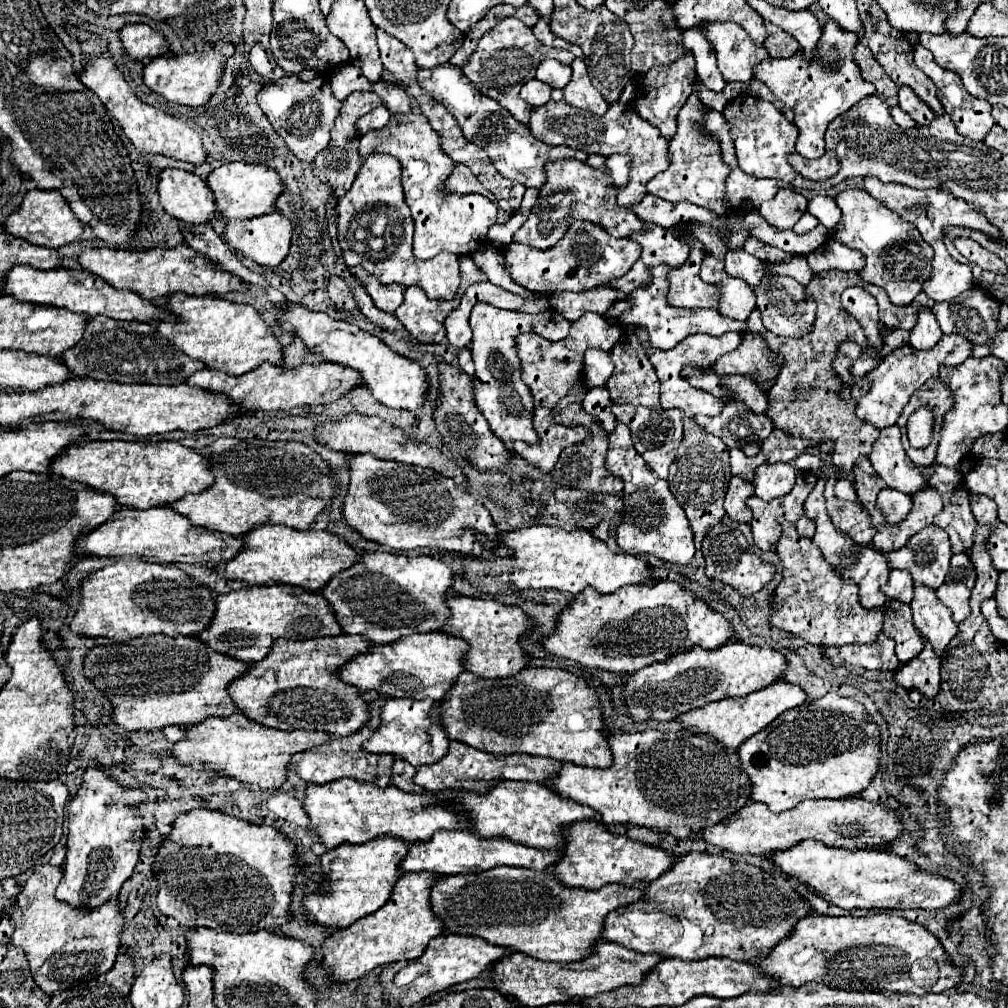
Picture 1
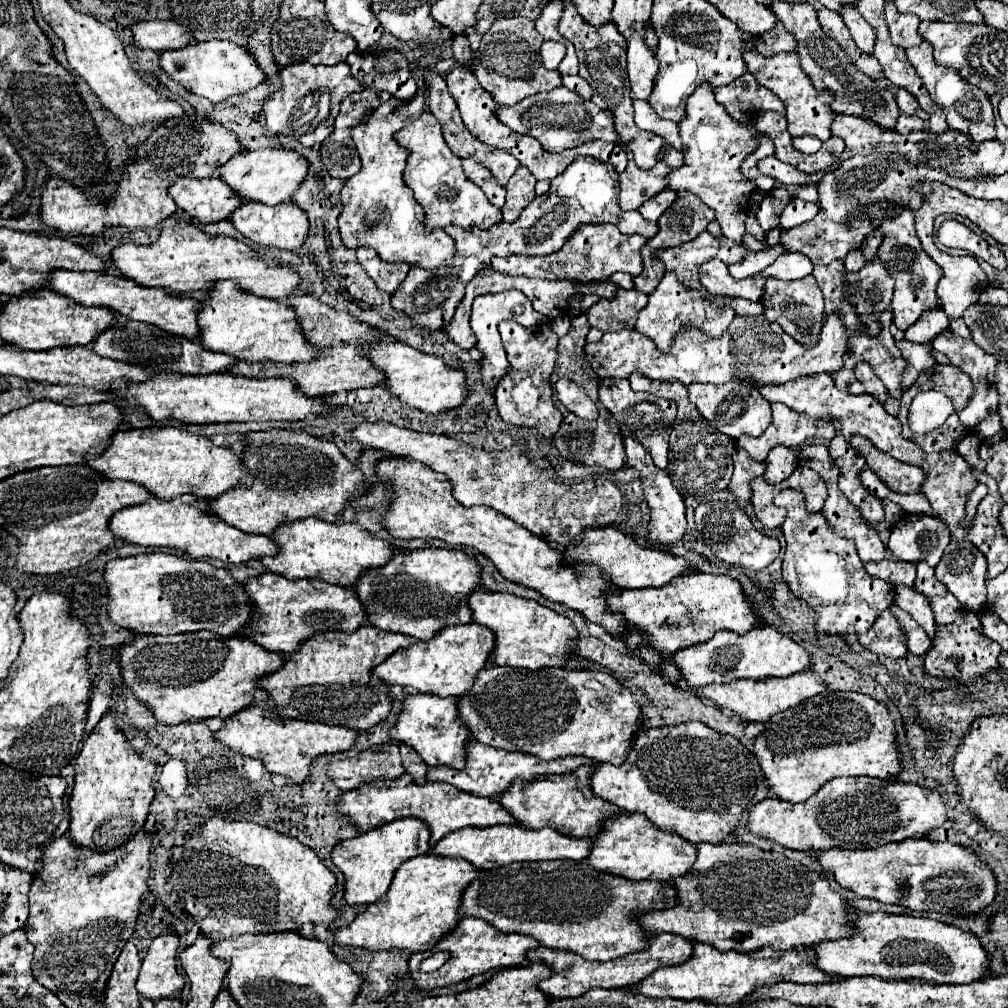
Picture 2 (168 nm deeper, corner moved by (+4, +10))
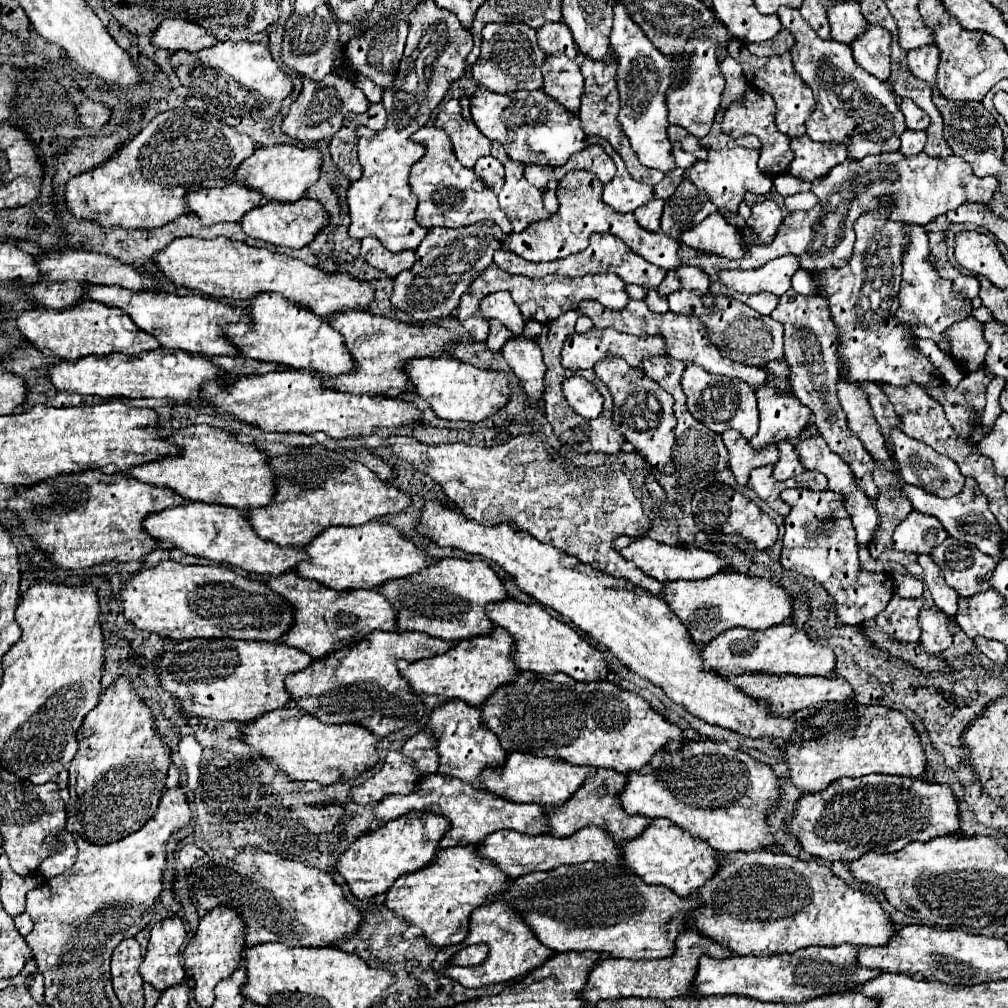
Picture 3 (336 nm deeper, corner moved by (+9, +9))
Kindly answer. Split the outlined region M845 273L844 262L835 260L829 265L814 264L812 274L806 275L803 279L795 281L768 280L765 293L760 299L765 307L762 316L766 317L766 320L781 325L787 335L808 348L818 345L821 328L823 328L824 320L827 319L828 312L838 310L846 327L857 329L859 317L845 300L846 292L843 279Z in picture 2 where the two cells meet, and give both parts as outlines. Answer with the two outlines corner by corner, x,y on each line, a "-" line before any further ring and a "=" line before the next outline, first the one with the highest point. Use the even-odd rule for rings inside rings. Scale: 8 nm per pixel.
835,260
829,265
814,264
813,277
824,295
826,313
838,310
846,327
857,329
858,319
852,306
845,300
843,276
846,273
844,262
=
813,274
795,281
768,280
760,301
765,307
762,316
766,317
766,320
781,325
787,335
803,346
812,348
818,345
818,338
820,338
824,320
827,319
827,313
824,310
823,292
819,289

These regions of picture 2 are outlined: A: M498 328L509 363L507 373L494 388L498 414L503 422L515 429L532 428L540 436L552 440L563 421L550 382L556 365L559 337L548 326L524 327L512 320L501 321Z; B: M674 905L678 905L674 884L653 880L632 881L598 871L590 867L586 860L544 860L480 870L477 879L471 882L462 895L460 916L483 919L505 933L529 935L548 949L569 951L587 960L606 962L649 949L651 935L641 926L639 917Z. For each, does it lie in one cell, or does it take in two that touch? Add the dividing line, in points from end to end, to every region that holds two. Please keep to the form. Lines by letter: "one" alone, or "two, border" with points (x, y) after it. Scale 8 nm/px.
A: one
B: one

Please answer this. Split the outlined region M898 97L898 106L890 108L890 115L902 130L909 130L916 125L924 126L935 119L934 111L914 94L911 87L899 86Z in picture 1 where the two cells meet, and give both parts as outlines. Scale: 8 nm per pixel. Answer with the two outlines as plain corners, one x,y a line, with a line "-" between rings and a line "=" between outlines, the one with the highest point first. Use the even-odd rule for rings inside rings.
899,86
898,97
898,107
901,107
905,113
908,113
916,125
924,126
935,119
934,111
930,110
930,108
922,102
922,99
918,98
917,94
914,94
911,87
=
897,105
890,108
890,115
894,120
894,123
901,126
902,130
909,130
916,126
913,119
911,119
911,116
909,116
908,113
905,113
905,111
903,111
901,107
898,107

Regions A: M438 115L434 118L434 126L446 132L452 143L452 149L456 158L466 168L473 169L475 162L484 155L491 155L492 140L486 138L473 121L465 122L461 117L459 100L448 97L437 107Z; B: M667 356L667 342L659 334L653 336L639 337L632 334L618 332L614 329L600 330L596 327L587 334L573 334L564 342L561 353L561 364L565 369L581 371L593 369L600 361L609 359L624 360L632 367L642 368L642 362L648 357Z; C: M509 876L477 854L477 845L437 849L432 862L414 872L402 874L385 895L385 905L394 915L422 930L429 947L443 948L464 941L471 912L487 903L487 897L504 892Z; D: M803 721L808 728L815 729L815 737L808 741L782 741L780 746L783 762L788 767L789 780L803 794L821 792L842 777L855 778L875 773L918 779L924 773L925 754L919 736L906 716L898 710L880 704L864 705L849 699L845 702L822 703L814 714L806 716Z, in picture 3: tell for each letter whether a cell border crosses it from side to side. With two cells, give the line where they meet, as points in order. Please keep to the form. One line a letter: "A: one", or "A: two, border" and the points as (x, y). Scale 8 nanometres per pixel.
A: one
B: one
C: one
D: one

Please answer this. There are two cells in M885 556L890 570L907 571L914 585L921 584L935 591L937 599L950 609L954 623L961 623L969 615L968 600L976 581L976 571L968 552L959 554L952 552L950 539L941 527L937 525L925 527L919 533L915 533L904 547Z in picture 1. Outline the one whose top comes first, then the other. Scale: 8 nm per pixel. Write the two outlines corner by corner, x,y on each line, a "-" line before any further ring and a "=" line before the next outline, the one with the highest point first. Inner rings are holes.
929,525
919,533
915,533
904,547
898,549
898,551
891,551
885,556
887,562
889,562
890,570
907,571
907,573
910,573
914,585
921,584
933,591
937,591
937,588
941,587
941,584
945,582
953,555
950,539
946,531
937,525
=
969,553
954,554
945,582
935,591
937,599
950,609
954,623
961,623
969,615
968,600
975,581
976,571

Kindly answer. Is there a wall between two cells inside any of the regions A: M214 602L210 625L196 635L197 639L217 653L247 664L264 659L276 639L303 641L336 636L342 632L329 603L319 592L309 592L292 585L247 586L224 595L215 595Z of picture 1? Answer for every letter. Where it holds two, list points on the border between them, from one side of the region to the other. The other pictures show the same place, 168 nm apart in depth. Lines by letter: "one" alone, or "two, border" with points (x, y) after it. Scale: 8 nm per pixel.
A: one

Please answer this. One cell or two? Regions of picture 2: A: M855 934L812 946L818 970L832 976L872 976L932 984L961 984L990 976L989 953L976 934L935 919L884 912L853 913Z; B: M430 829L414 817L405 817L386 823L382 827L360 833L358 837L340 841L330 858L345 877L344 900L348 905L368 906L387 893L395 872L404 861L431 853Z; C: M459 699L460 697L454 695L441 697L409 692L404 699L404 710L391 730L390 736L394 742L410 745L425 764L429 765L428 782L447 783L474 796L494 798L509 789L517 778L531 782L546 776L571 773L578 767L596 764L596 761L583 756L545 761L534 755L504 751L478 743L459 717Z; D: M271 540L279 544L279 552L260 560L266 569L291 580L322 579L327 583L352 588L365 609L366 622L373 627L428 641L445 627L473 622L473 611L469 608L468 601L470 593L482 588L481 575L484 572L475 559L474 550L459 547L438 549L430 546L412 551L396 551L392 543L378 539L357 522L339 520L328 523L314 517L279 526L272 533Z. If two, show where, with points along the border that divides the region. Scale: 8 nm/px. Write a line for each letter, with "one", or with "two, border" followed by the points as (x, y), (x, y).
A: one
B: one
C: two, border (473, 740), (465, 747), (465, 765), (462, 769), (444, 765), (432, 766), (430, 768)
D: two, border (397, 551), (385, 564), (366, 569), (351, 587)

